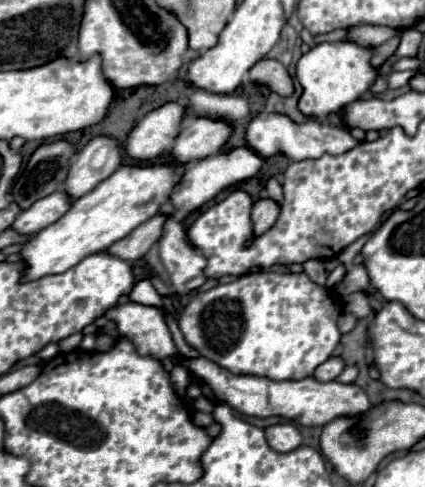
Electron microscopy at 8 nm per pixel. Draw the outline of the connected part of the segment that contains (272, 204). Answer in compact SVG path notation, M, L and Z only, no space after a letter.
M259 198L253 204L253 212L251 212L251 218L255 224L255 234L267 232L275 224L277 216L279 216L279 204L271 198Z

